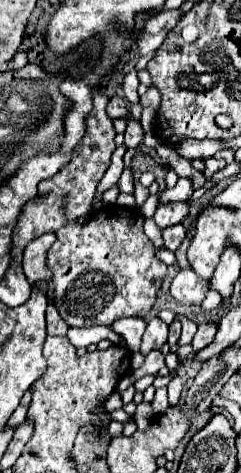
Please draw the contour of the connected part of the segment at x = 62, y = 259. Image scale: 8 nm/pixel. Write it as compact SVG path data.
M105 205L93 211L83 225L77 219L65 223L55 231L57 239L47 253L47 267L53 273L55 285L55 307L69 327L91 327L91 325L111 325L121 317L145 317L161 287L167 273L167 265L155 257L155 247L143 233L143 221L139 209L123 209L115 205Z

